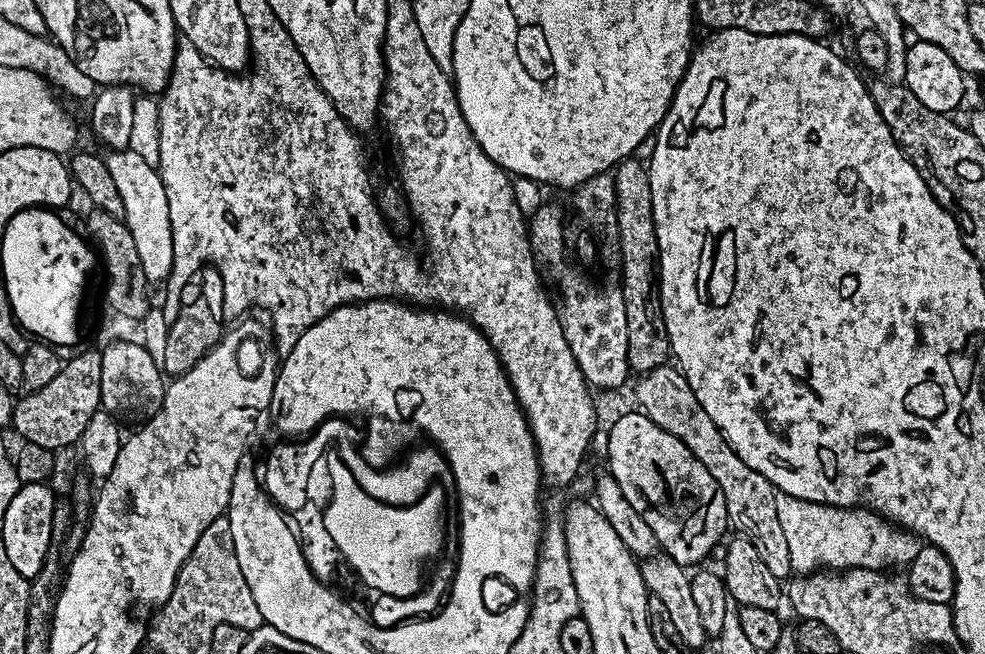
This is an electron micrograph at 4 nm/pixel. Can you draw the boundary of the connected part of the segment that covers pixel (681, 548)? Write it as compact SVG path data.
M635 410L626 414L624 418L614 422L607 429L608 432L608 468L607 471L618 482L622 488L622 494L638 514L642 514L642 522L654 530L659 551L665 556L669 556L675 564L691 566L699 560L704 560L716 548L716 543L720 539L725 539L724 531L729 531L728 511L726 510L726 498L722 498L722 490L718 482L690 454L686 442L674 438L662 426L658 426L649 416L643 412Z

